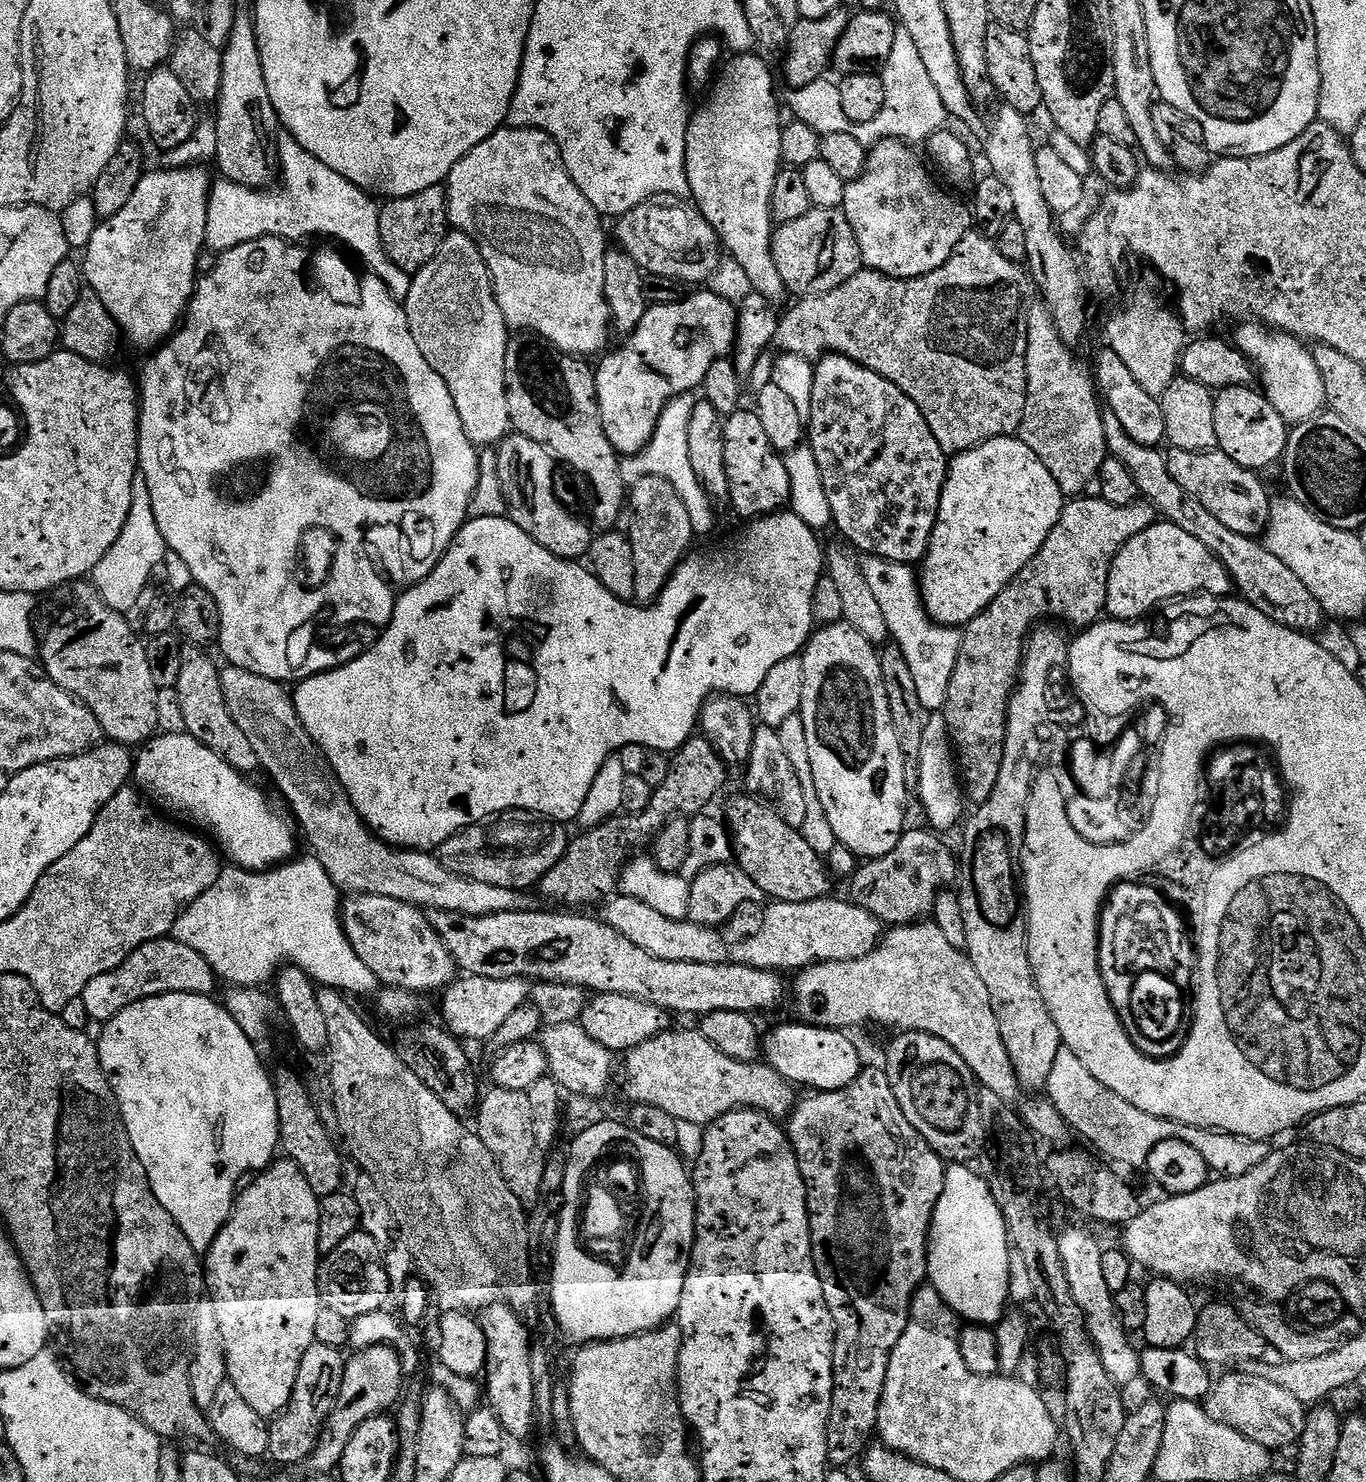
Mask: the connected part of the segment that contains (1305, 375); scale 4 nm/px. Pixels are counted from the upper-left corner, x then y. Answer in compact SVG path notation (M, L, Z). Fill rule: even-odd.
M1263 322L1241 324L1244 325L1237 330L1236 336L1234 335L1234 342L1243 349L1245 356L1254 361L1258 369L1258 380L1264 383L1262 391L1278 410L1278 414L1282 414L1282 418L1288 421L1289 425L1295 426L1321 411L1328 395L1313 349L1300 337L1281 332Z

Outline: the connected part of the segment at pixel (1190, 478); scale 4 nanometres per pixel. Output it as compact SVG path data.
M1172 448L1166 459L1170 474L1174 474L1174 480L1191 496L1196 496L1198 502L1202 502L1202 506L1210 510L1210 514L1230 526L1230 530L1256 538L1267 529L1273 497L1268 496L1263 482L1256 477L1259 475L1253 469L1244 468L1234 462L1234 458L1219 450L1195 452Z

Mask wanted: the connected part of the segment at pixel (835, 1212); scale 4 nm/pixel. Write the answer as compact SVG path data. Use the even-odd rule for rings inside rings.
M865 1067L862 1072L844 1089L825 1091L809 1091L809 1096L801 1095L796 1101L786 1120L786 1131L792 1149L796 1151L798 1166L802 1170L804 1185L808 1191L808 1217L810 1218L810 1234L812 1235L812 1261L816 1267L818 1278L822 1282L822 1290L826 1298L826 1306L832 1315L836 1327L836 1341L832 1355L832 1401L830 1402L830 1418L826 1426L826 1446L828 1462L832 1466L848 1466L852 1459L859 1457L869 1447L876 1432L878 1406L882 1396L882 1386L886 1380L886 1366L894 1346L898 1346L898 1338L904 1333L908 1321L908 1305L916 1295L916 1289L925 1283L928 1274L928 1231L932 1225L932 1215L938 1206L938 1198L942 1198L944 1189L945 1157L934 1151L914 1130L898 1106L898 1098L890 1086L890 1078L883 1067Z

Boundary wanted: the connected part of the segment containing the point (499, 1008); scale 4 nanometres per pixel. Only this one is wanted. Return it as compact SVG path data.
M471 974L461 975L452 981L447 988L443 989L440 1000L440 1008L444 1011L443 1023L449 1032L457 1038L468 1040L485 1040L491 1041L493 1034L506 1022L506 1018L518 1010L518 1006L529 1003L529 981L519 976L514 976L507 980L506 978L486 978L485 976L473 976Z

